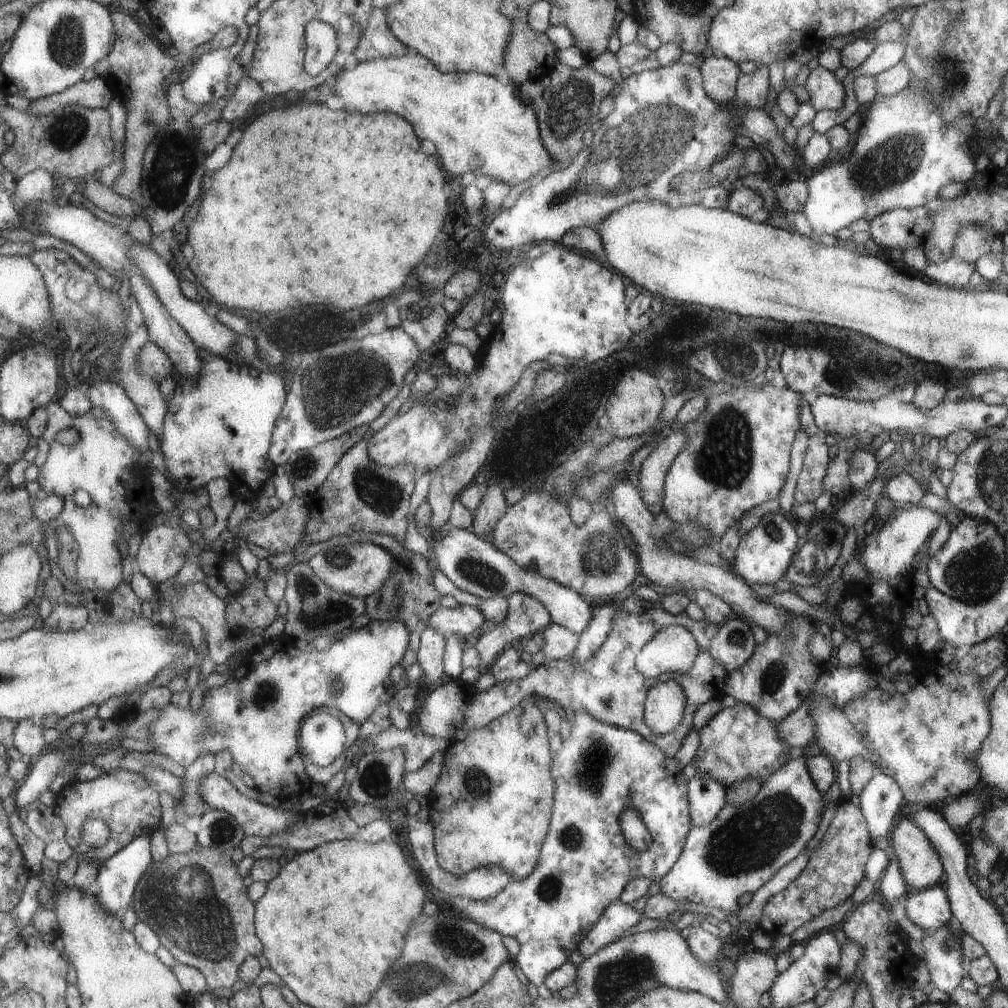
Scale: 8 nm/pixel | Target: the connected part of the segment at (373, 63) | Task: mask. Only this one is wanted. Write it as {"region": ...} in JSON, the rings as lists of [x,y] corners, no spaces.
{"region":[[[410,51],[405,56],[397,56],[393,58],[379,58],[379,60],[369,60],[369,62],[361,62],[352,69],[345,69],[339,78],[337,78],[337,94],[343,98],[345,106],[349,112],[393,112],[393,114],[401,114],[401,118],[409,118],[409,122],[413,122],[413,126],[417,126],[417,136],[423,138],[423,140],[431,140],[435,142],[437,146],[437,156],[441,158],[441,162],[445,162],[445,170],[453,172],[453,174],[469,174],[473,172],[475,176],[489,176],[491,180],[499,180],[503,184],[509,184],[509,186],[515,186],[519,182],[525,182],[527,178],[533,178],[537,176],[541,170],[553,166],[554,169],[558,168],[558,164],[555,164],[555,158],[549,156],[549,152],[541,146],[541,140],[539,140],[539,132],[537,132],[537,122],[535,122],[535,114],[533,114],[533,108],[529,102],[523,102],[517,94],[517,88],[513,88],[513,84],[501,84],[497,78],[493,76],[485,76],[485,74],[477,74],[477,72],[453,72],[453,74],[445,74],[441,72],[429,58],[425,58],[425,55],[416,51]]]}

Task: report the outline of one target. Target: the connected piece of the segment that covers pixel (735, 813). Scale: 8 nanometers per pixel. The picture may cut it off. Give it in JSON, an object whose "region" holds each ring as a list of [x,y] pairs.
{"region":[[[803,757],[789,759],[761,783],[761,788],[749,802],[744,802],[741,806],[723,805],[711,822],[705,826],[689,829],[677,860],[658,879],[659,893],[672,898],[675,902],[695,902],[727,912],[726,920],[737,928],[737,934],[749,938],[751,934],[749,928],[739,924],[735,916],[739,906],[737,904],[739,896],[745,892],[755,892],[781,866],[785,866],[799,852],[803,852],[807,842],[813,838],[817,830],[823,810],[823,795],[811,783],[807,772],[807,759]]]}

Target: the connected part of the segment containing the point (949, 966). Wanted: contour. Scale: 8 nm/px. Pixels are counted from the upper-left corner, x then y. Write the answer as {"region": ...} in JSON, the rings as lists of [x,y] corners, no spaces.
{"region":[[[952,918],[937,930],[928,932],[925,938],[921,938],[921,959],[927,967],[930,981],[934,988],[939,989],[945,996],[959,987],[961,978],[966,975],[959,948],[959,940],[963,934],[957,920]]]}

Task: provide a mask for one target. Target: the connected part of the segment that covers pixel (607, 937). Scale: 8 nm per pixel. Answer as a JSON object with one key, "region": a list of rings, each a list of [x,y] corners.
{"region":[[[619,900],[611,902],[605,907],[597,922],[589,929],[587,934],[577,944],[577,952],[583,958],[591,956],[597,952],[605,944],[617,939],[623,932],[627,932],[629,928],[633,928],[639,918],[641,912],[632,909],[629,903],[622,903]]]}

